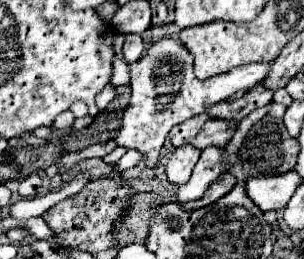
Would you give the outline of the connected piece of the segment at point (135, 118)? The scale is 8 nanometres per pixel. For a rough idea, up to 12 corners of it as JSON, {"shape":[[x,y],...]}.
{"shape":[[153,43],[129,65],[117,145],[155,167],[173,125],[263,81],[271,63],[197,79],[187,47]]}

